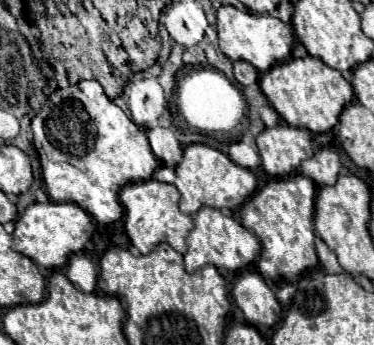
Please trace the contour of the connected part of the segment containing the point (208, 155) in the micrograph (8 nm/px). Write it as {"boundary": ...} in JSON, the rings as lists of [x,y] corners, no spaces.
{"boundary":[[[193,143],[185,147],[183,159],[175,167],[175,173],[177,173],[175,187],[181,193],[179,209],[185,215],[195,215],[203,205],[215,209],[223,209],[223,207],[233,209],[243,205],[243,201],[247,201],[257,191],[257,179],[249,169],[233,163],[225,153],[201,143]]]}

